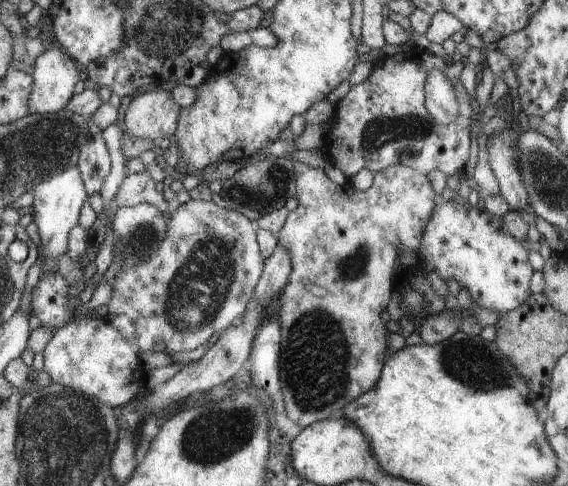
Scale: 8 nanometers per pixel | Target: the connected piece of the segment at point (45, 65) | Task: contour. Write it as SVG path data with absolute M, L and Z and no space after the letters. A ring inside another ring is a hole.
M57 47L44 49L34 60L32 91L27 99L29 114L63 110L73 97L73 85L79 79L75 63Z

